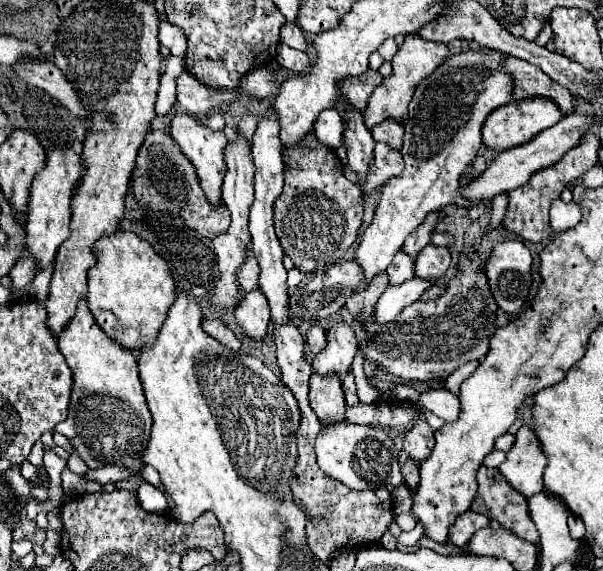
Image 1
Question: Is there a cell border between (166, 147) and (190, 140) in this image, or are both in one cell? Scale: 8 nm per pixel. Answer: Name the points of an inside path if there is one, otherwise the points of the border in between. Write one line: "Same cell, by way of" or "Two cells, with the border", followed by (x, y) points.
Two cells, with the border (168, 133), (182, 148), (187, 158), (190, 158), (194, 167), (196, 167), (202, 189), (206, 192), (210, 203), (214, 207), (218, 207), (221, 202)

